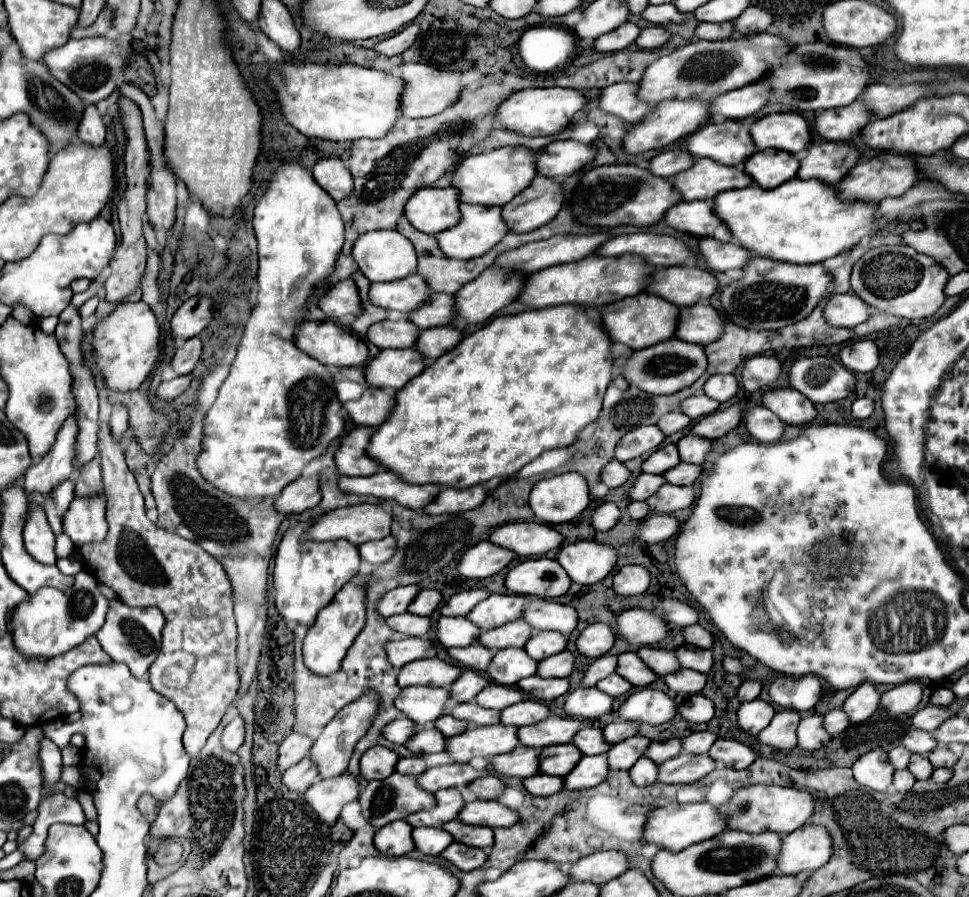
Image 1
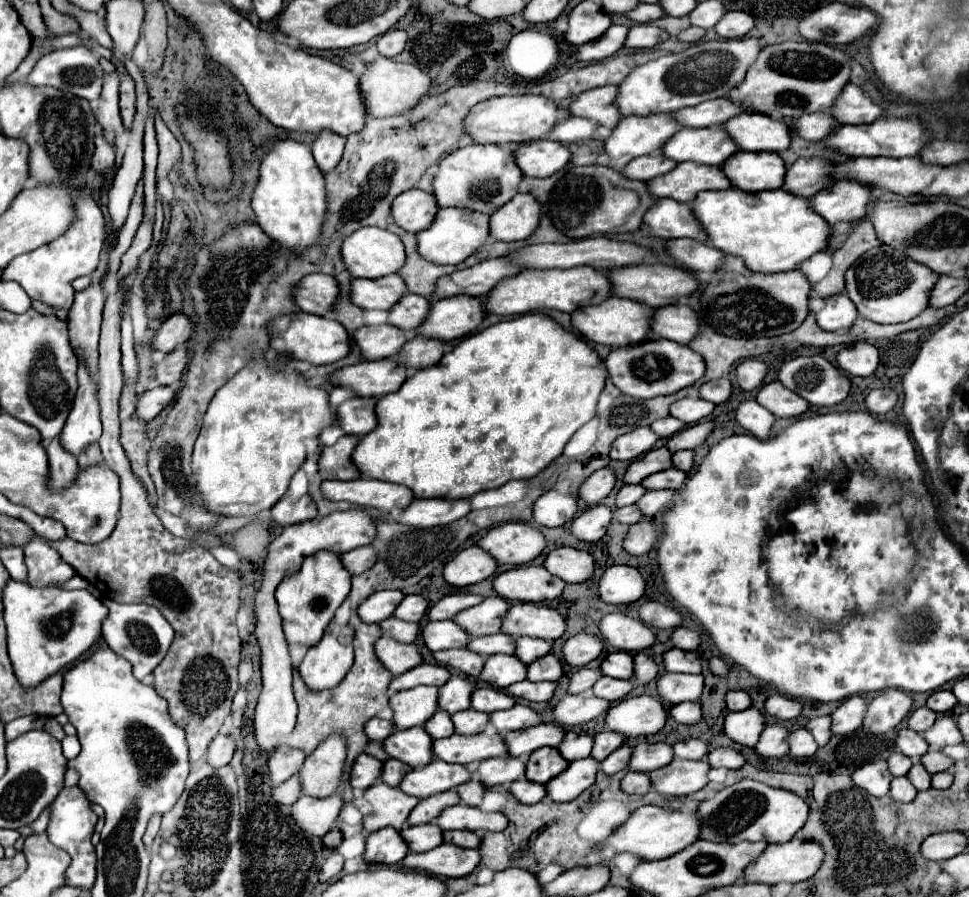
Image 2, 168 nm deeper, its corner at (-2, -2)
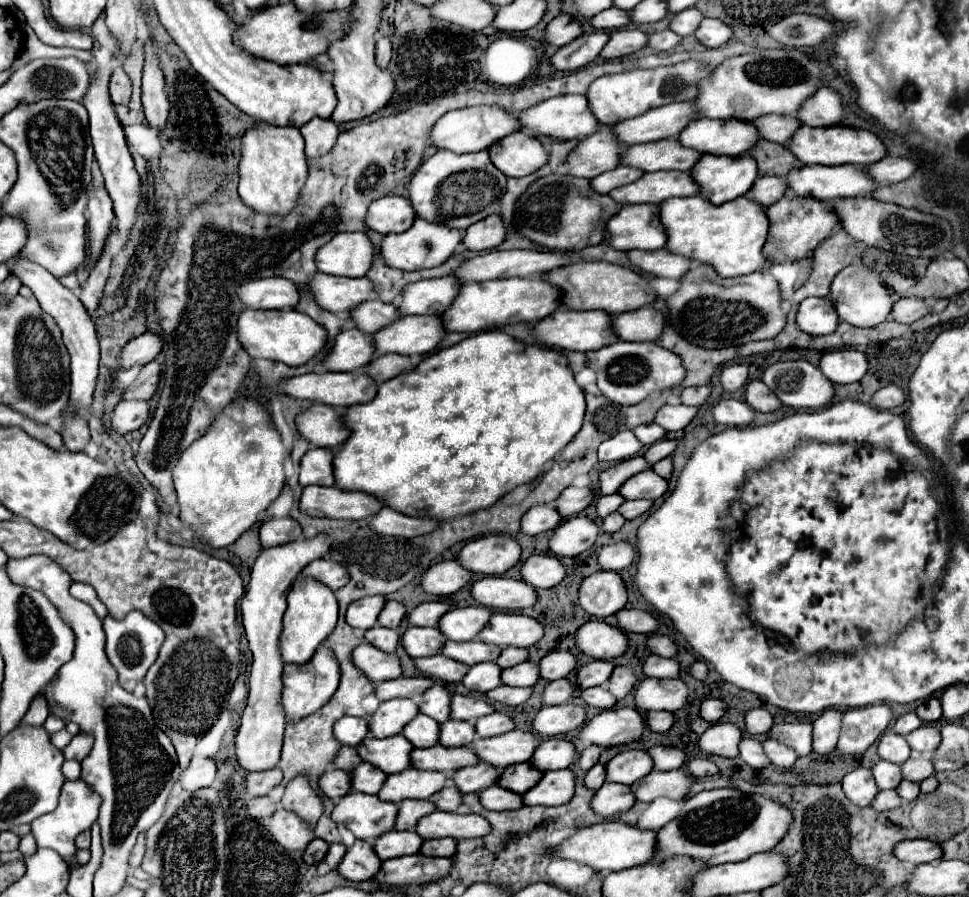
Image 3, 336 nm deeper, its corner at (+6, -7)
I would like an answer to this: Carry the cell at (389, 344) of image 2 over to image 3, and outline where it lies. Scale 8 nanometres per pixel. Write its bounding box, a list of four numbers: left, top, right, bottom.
[323,328,373,372]

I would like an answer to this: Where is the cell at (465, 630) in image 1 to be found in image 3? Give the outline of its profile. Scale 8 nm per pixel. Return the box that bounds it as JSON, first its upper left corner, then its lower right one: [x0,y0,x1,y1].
[401,626,447,658]

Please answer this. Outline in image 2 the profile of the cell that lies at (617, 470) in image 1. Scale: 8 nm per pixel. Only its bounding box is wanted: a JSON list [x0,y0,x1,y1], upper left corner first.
[579,469,615,505]

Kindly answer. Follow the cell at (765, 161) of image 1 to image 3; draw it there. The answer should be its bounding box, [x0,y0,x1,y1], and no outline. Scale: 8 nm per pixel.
[691,154,759,204]

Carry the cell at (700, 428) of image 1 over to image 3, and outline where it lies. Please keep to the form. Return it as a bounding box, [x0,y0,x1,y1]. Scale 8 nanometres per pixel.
[643,440,679,466]

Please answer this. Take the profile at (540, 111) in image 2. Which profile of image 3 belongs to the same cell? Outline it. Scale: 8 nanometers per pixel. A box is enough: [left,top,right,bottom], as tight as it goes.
[431,106,521,154]

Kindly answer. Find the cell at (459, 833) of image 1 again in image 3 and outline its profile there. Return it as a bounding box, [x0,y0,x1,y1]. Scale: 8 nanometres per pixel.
[421,838,457,858]

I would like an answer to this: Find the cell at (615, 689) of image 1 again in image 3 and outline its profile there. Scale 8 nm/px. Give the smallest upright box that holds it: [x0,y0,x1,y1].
[581,686,617,710]

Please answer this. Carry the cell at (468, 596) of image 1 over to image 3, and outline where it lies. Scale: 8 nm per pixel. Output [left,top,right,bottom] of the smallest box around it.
[409,602,453,624]

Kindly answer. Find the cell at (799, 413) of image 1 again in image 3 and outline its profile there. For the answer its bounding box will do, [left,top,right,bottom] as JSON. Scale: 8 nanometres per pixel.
[745,380,783,414]

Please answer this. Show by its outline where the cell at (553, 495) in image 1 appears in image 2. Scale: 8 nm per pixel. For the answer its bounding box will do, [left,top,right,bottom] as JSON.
[533,489,577,527]

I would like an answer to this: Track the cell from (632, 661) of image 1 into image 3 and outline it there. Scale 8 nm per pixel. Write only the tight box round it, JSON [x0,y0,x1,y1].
[577,660,613,688]

